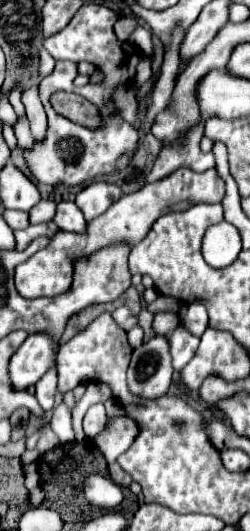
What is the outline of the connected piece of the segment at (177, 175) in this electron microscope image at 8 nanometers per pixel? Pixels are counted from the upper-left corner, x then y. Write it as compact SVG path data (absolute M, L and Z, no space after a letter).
M182 166L168 174L166 178L146 184L142 190L134 194L122 196L114 206L110 206L102 216L88 222L84 234L72 234L72 232L58 232L46 248L38 250L28 262L20 264L16 268L16 290L24 298L42 298L42 296L58 296L66 292L72 286L72 274L74 274L74 262L78 258L86 258L94 254L96 250L102 250L112 244L128 244L136 246L146 238L150 232L150 226L168 212L182 212L194 204L220 204L222 196L226 194L224 182L218 176L214 168L206 172L192 172L190 168Z

